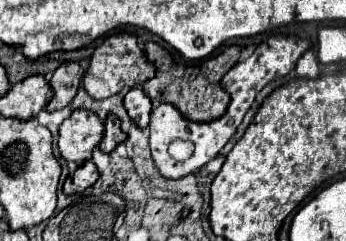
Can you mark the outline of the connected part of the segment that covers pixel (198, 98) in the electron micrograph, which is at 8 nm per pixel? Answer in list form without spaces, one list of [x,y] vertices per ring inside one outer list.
[[[154,41],[146,43],[146,57],[148,57],[148,61],[152,61],[158,67],[156,75],[142,85],[144,93],[150,99],[174,105],[190,121],[214,121],[226,111],[226,107],[230,103],[230,95],[222,89],[220,81],[228,73],[228,69],[238,61],[238,57],[240,57],[238,45],[230,45],[224,51],[220,51],[218,55],[206,57],[202,61],[194,61],[194,69],[190,65],[178,63],[168,49],[164,49],[160,43],[154,43]]]

